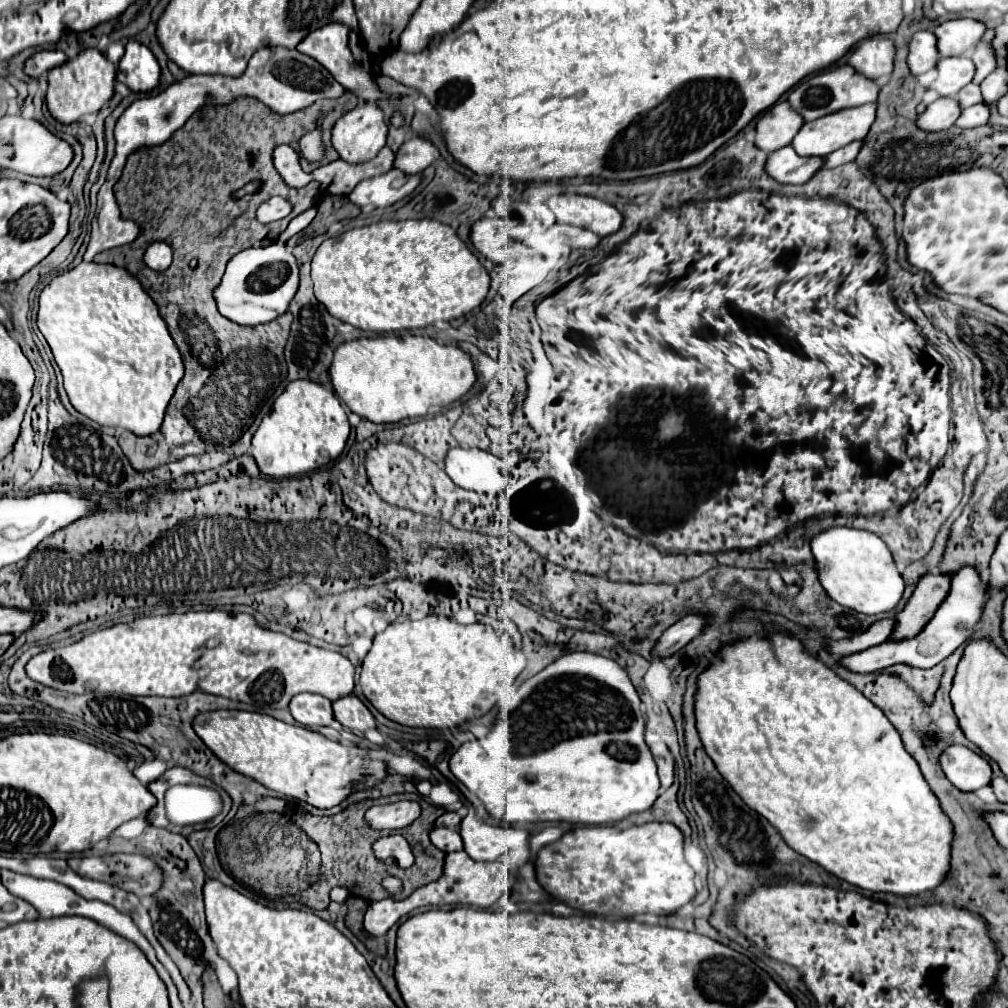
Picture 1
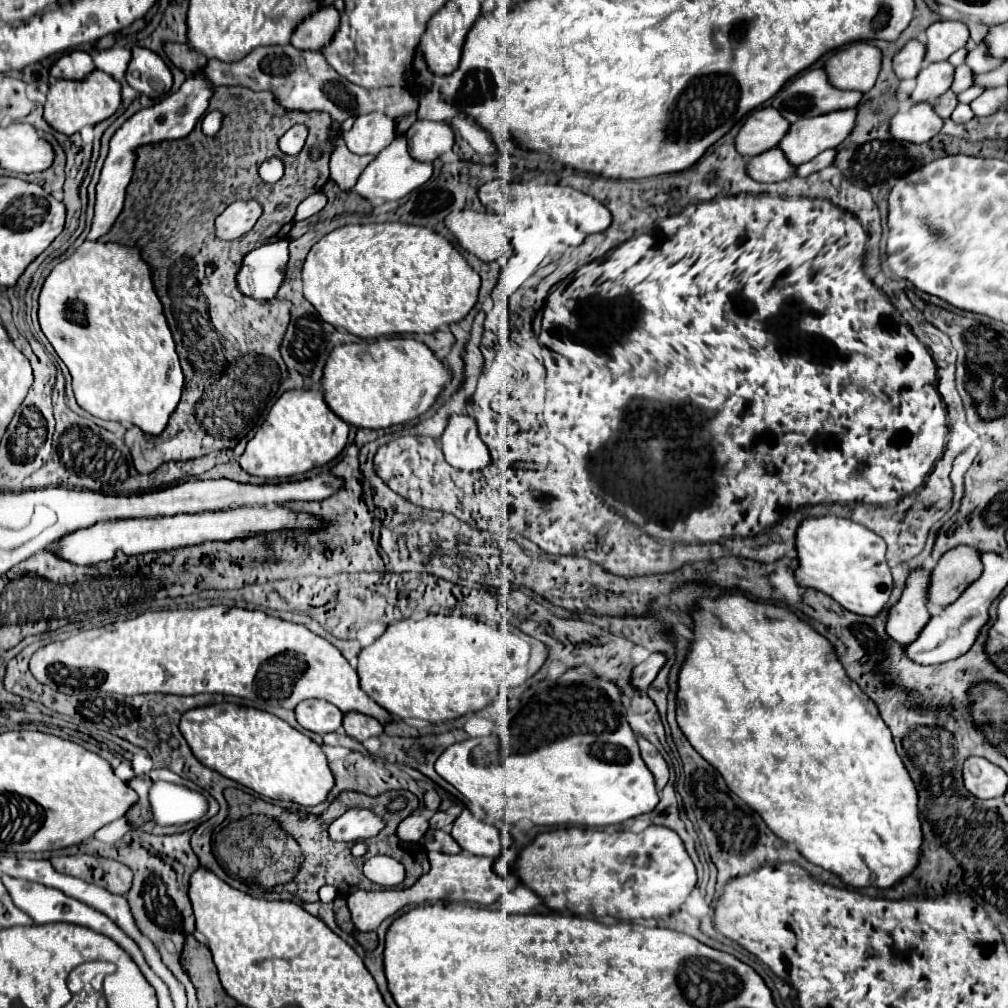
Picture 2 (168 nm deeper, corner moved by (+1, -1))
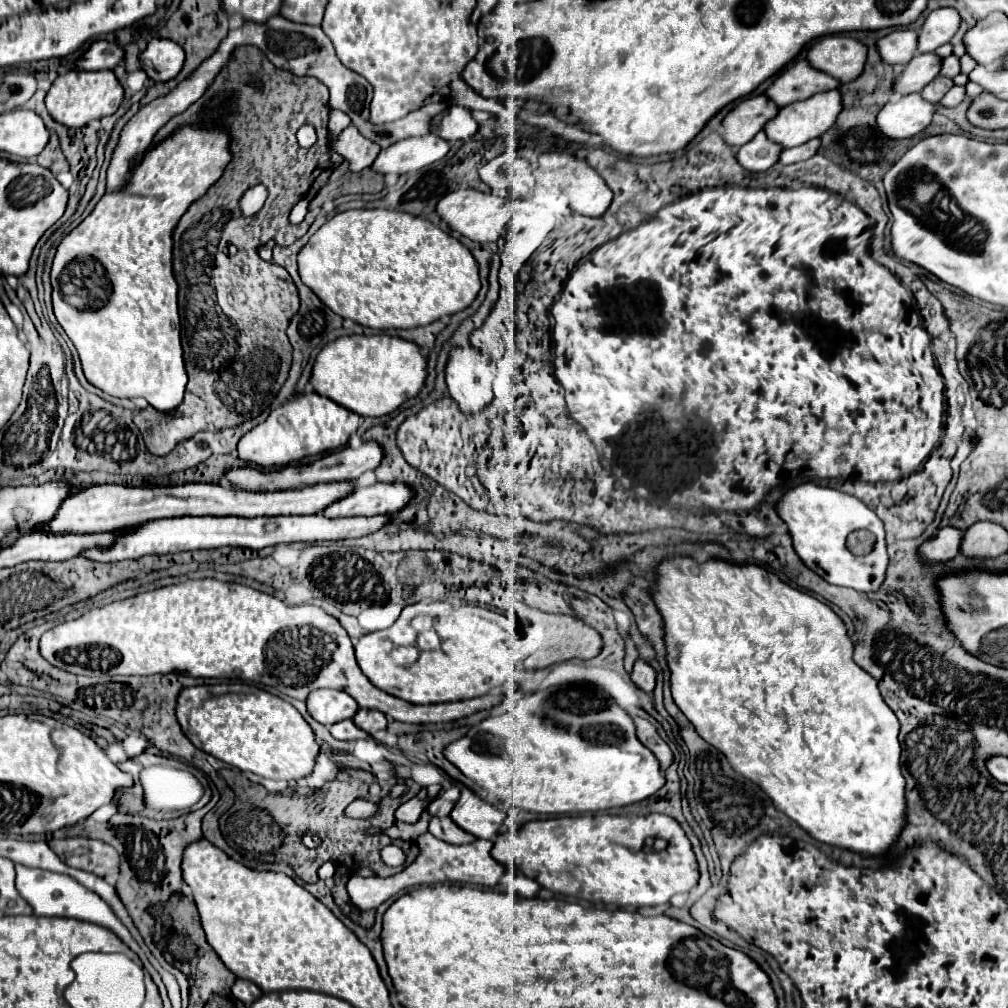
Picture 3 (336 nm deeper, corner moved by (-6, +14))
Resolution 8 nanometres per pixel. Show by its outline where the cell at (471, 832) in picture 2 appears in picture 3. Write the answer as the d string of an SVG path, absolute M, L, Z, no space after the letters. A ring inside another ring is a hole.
M461 786L461 798L451 812L451 820L475 838L489 840L499 832L505 820L505 812L493 808L491 804L483 802L477 794L473 794L469 788Z

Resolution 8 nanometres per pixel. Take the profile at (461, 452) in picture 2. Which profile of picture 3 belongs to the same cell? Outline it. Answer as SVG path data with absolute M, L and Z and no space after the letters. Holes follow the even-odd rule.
M455 348L449 356L445 374L449 396L463 414L475 416L491 404L493 366L487 364L487 358L477 348Z

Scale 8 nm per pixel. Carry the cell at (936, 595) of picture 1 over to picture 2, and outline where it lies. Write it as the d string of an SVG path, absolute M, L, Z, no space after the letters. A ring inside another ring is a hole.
M958 545L942 555L938 565L932 569L928 601L930 605L950 605L972 581L982 575L980 551L970 545Z

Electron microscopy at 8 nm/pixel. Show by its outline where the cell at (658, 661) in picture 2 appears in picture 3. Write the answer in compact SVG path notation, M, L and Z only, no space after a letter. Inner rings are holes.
M637 660L633 670L631 670L631 680L645 692L653 692L655 688L655 678L657 678L657 672L651 664L647 664L645 660Z

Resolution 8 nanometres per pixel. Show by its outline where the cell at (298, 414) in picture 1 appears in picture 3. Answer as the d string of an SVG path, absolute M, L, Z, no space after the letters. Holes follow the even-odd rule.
M295 394L283 406L271 410L269 418L255 426L239 440L239 458L253 462L261 468L287 466L307 456L319 456L339 446L345 446L349 436L359 428L359 416L337 402L317 394Z

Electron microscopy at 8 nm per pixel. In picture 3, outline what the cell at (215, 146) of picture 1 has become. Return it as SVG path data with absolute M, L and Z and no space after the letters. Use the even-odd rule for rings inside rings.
M257 52L257 78L263 80L263 84L265 84L263 90L255 90L255 88L251 88L251 86L243 86L243 84L241 84L241 82L245 80L243 76L235 76L233 72L223 72L223 76L219 76L219 84L211 84L211 86L207 88L207 90L213 90L213 94L205 94L203 98L197 100L197 104L193 104L193 106L187 108L183 114L179 114L179 116L175 116L173 120L169 120L169 122L155 134L155 138L153 138L153 142L151 142L151 148L155 148L155 146L161 144L163 140L167 140L175 130L179 130L181 124L183 124L183 126L187 126L187 124L205 124L205 122L201 122L201 116L199 116L199 114L201 114L201 112L205 114L205 112L209 110L209 106L211 106L209 100L211 100L213 96L217 96L217 94L233 96L233 108L229 108L229 112L223 112L223 116L221 116L221 124L223 124L225 132L229 132L229 136L231 136L231 146L229 146L229 150L231 150L231 156L233 156L233 158L231 158L231 162L225 166L225 170L223 170L221 178L217 180L217 184L213 184L213 186L207 190L205 196L201 196L199 200L195 200L195 202L187 208L187 212L181 216L181 220L177 222L177 226L175 226L175 230L173 230L173 276L175 276L177 286L179 286L181 340L183 340L183 352L185 352L185 366L187 366L187 374L189 374L189 384L187 384L183 402L181 402L173 412L157 412L157 410L153 410L151 406L147 406L145 410L141 410L141 412L137 412L137 414L133 416L133 422L137 424L137 428L139 428L139 432L141 432L143 440L145 440L145 446L149 448L149 452L151 452L153 456L167 456L167 454L181 442L181 436L185 436L185 432L181 432L181 428L177 428L177 416L253 416L253 418L257 418L263 410L267 410L267 408L271 406L271 402L273 402L273 398L277 396L279 388L281 388L283 382L287 380L287 372L289 372L289 368L291 368L291 354L293 354L293 350L291 350L291 344L289 344L289 340L287 340L285 330L287 330L289 320L293 318L293 314L299 310L299 292L297 292L297 286L293 284L291 276L287 274L287 270L281 268L281 266L275 266L275 264L271 264L271 262L265 262L265 260L257 254L257 248L261 248L261 246L263 246L265 242L269 242L269 240L275 240L279 246L289 246L289 244L293 244L297 238L301 238L301 236L309 230L309 226L311 226L311 222L301 222L299 226L291 226L287 218L289 218L291 208L311 190L313 180L315 180L323 170L327 170L327 168L331 166L329 130L327 130L329 110L331 110L331 108L329 108L329 90L327 90L327 86L323 86L319 80L313 80L313 78L309 78L309 76L299 78L299 76L293 76L291 72L285 72L285 70L281 70L281 68L275 68L273 64L269 64L269 60L267 60L261 52ZM305 124L311 124L311 126L315 126L315 130L317 130L317 142L315 142L311 148L301 148L301 146L297 144L297 138L295 138L295 132L297 132L301 126L305 126ZM253 184L265 184L267 190L269 190L269 198L267 198L267 202L265 202L265 206L261 208L259 214L255 214L253 218L243 218L243 216L239 214L237 200L239 200L239 196L241 196L249 186L253 186Z

